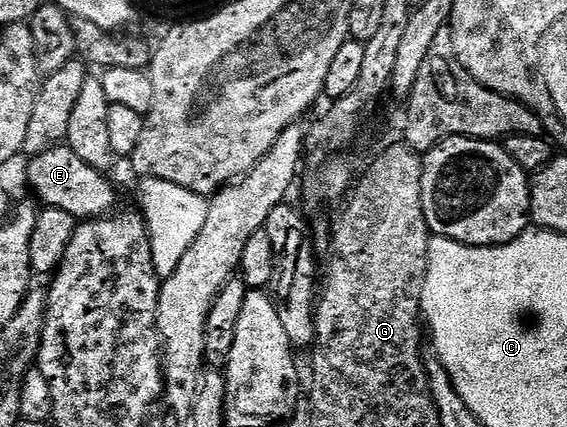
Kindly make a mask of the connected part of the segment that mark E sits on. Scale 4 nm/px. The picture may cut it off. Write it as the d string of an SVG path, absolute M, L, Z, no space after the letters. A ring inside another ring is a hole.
M67 144L51 148L42 154L34 154L29 161L29 186L37 193L36 201L45 208L67 212L78 220L99 218L114 213L117 194L106 175L91 168L87 160L79 160Z

